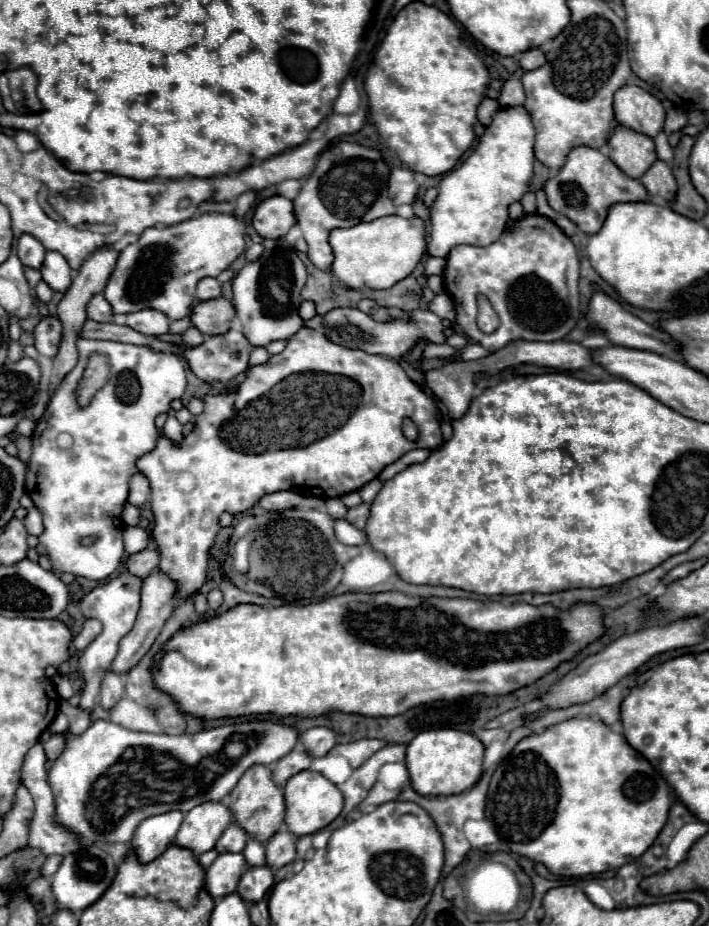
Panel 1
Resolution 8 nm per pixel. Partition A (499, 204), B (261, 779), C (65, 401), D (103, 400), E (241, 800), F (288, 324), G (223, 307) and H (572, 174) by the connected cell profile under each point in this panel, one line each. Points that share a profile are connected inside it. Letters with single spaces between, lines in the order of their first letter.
A
B E
C D
F
G
H

